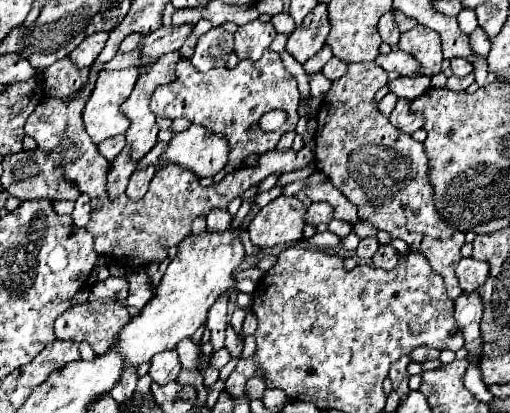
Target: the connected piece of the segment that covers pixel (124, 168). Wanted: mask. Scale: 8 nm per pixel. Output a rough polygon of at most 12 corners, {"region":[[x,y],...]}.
{"region":[[127,148],[107,174],[109,200],[121,196],[135,170]]}

